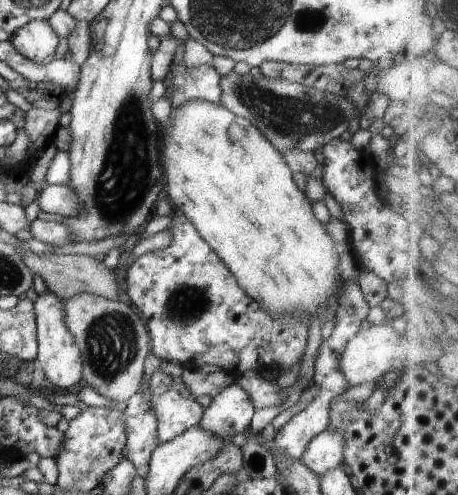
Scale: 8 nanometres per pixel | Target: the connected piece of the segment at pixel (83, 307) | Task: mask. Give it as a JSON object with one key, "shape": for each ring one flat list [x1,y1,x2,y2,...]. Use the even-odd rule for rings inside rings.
{"shape":[[80,293,65,300,65,321,68,330,74,335,76,344,81,350,84,385,96,390,100,396,114,400,114,402,128,401,131,396,139,392,141,378,144,375,144,359,151,350,149,332,145,322,136,312,134,306,111,301,104,297]]}

